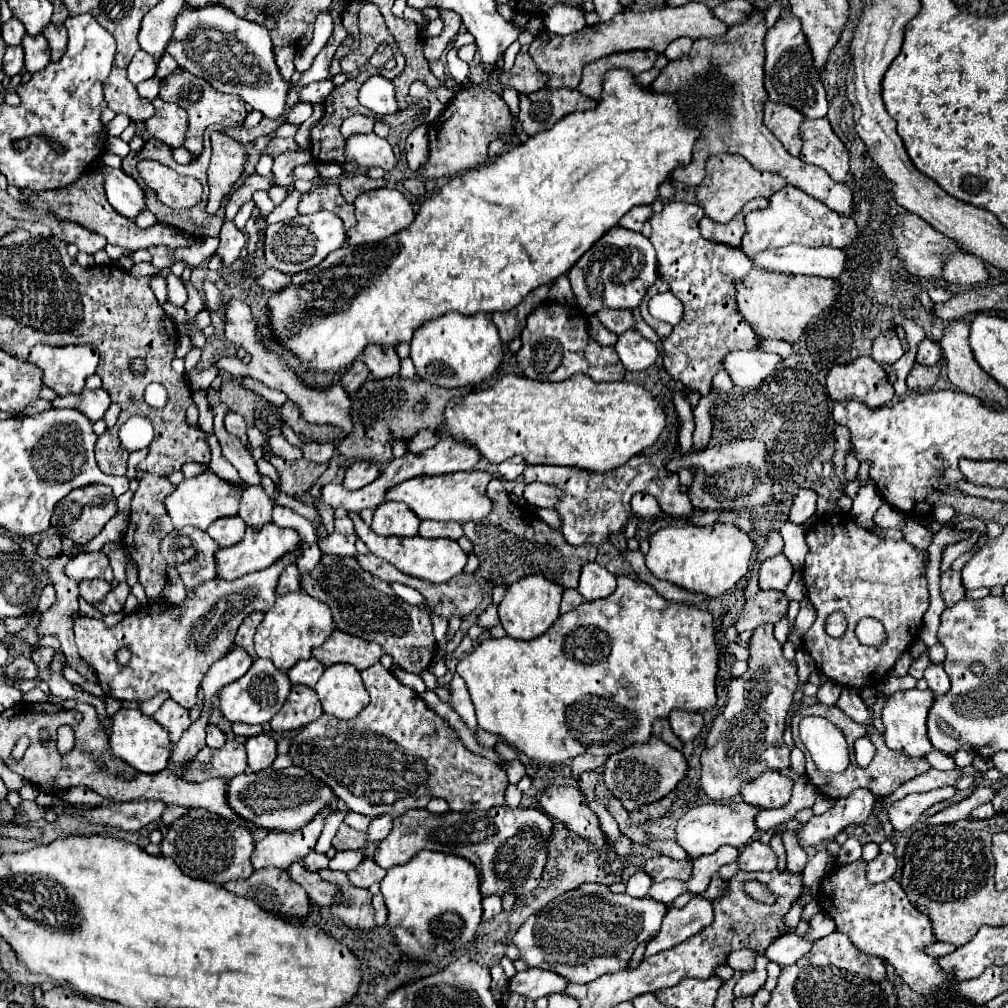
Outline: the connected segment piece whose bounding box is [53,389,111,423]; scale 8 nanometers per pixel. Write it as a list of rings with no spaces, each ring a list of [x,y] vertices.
[[[83,389],[77,395],[65,395],[53,401],[53,407],[67,407],[67,409],[77,409],[81,411],[89,421],[97,421],[105,415],[105,411],[109,409],[111,399],[103,389],[91,391],[91,389]]]

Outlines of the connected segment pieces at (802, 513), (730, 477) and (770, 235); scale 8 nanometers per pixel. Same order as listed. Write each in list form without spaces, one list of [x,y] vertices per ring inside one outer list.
[[[799,489],[799,493],[793,499],[791,515],[789,519],[793,523],[805,523],[813,513],[815,513],[815,501],[817,501],[817,491],[815,489]]]
[[[733,441],[725,445],[707,447],[703,451],[693,451],[683,459],[671,459],[669,469],[677,471],[681,467],[695,465],[699,471],[689,489],[689,497],[693,507],[697,509],[751,509],[751,507],[767,507],[773,499],[775,479],[769,475],[767,467],[767,447],[763,441]]]
[[[785,185],[769,201],[771,205],[767,209],[749,213],[745,221],[747,233],[743,237],[741,249],[751,259],[761,251],[779,249],[789,243],[799,243],[805,247],[845,247],[853,243],[859,233],[853,219],[841,219],[841,215],[837,215],[825,203],[813,199],[811,195],[793,185]]]

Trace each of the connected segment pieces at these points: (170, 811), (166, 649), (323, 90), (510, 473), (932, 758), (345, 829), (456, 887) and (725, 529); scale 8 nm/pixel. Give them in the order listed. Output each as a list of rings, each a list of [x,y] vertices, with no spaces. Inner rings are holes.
[[[169,805],[167,809],[165,809],[165,813],[163,813],[163,823],[165,825],[169,825],[169,823],[173,823],[173,821],[177,821],[179,817],[183,817],[185,813],[189,813],[189,809],[187,807],[179,807],[179,805]]]
[[[303,543],[287,555],[283,555],[277,563],[263,571],[255,571],[253,575],[243,575],[235,581],[211,579],[187,595],[181,605],[163,607],[161,611],[153,607],[141,607],[133,615],[125,615],[117,627],[107,627],[103,621],[77,617],[73,621],[75,643],[79,655],[91,663],[97,671],[97,681],[103,687],[105,695],[121,702],[144,702],[155,697],[161,691],[169,691],[171,697],[183,707],[191,709],[197,703],[197,691],[201,679],[209,671],[209,667],[219,661],[233,645],[237,627],[241,621],[259,611],[265,613],[273,607],[273,591],[279,583],[283,569],[303,555]],[[181,613],[183,619],[175,621],[173,617]],[[119,647],[129,647],[133,657],[127,667],[121,667],[115,661],[115,653]]]
[[[325,79],[325,81],[317,81],[317,83],[309,83],[309,85],[303,85],[299,87],[299,101],[307,101],[307,103],[323,103],[325,97],[333,91],[333,83],[331,79]]]
[[[515,455],[515,457],[509,457],[505,459],[501,465],[499,465],[499,475],[505,479],[505,481],[515,481],[517,477],[523,475],[523,469],[525,469],[525,461]]]
[[[931,751],[925,759],[927,759],[935,769],[941,769],[941,771],[955,769],[955,759],[949,759],[947,755],[943,755],[943,753],[939,753],[939,751]]]
[[[341,823],[339,831],[337,831],[335,839],[333,839],[333,847],[341,849],[341,851],[345,851],[345,849],[361,849],[361,851],[365,851],[365,859],[373,859],[377,845],[379,843],[371,843],[367,839],[367,833],[355,831],[345,823]]]
[[[421,851],[405,865],[395,865],[387,871],[381,881],[381,893],[387,905],[387,925],[391,929],[391,937],[397,943],[399,951],[411,959],[421,963],[433,963],[461,949],[469,941],[475,939],[477,927],[483,917],[481,895],[479,895],[479,875],[477,869],[457,855],[437,853],[437,851]]]
[[[715,523],[709,527],[663,527],[651,535],[651,549],[645,557],[647,567],[659,579],[669,579],[695,593],[717,597],[737,587],[749,571],[755,543],[733,523]]]

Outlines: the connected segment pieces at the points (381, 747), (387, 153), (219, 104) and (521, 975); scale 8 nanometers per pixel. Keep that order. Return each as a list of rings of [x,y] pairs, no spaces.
[[[375,663],[369,669],[361,671],[361,677],[371,695],[371,703],[351,721],[343,721],[323,713],[317,721],[303,727],[291,739],[289,757],[293,759],[293,765],[303,767],[311,775],[329,783],[329,787],[337,791],[337,797],[345,801],[351,811],[369,817],[385,813],[391,817],[399,817],[409,809],[427,807],[429,799],[433,797],[447,799],[449,807],[461,813],[487,811],[493,805],[505,803],[503,795],[509,785],[505,771],[501,771],[497,763],[465,749],[457,733],[437,713],[433,713],[417,693],[401,685],[381,663]]]
[[[355,133],[345,139],[345,163],[351,161],[361,171],[363,167],[383,167],[385,171],[395,167],[393,147],[375,133]]]
[[[175,69],[175,73],[171,73],[169,77],[165,77],[161,81],[161,91],[159,97],[163,101],[173,101],[177,105],[181,105],[187,113],[189,113],[189,131],[187,131],[187,139],[185,145],[195,157],[201,153],[203,147],[203,131],[213,125],[225,125],[225,127],[235,127],[235,125],[243,125],[245,117],[247,117],[247,109],[245,109],[245,101],[239,95],[227,95],[227,93],[219,93],[215,91],[205,79],[191,75],[185,69]]]
[[[525,969],[509,979],[511,993],[519,993],[533,1001],[537,997],[549,997],[551,993],[563,993],[565,987],[567,981],[561,979],[561,975],[547,969]]]

